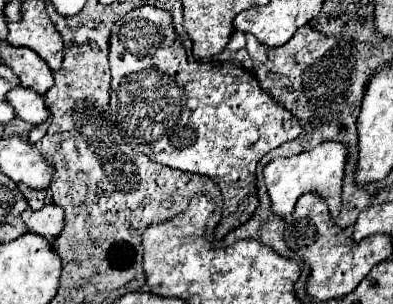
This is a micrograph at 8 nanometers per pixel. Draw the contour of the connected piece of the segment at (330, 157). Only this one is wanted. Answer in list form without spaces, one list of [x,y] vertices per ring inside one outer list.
[[[325,141],[325,143],[321,143],[309,151],[303,151],[299,155],[273,159],[263,171],[273,211],[281,217],[289,217],[293,213],[297,199],[303,193],[317,193],[329,203],[331,217],[335,219],[341,211],[341,187],[343,187],[347,157],[349,157],[349,147],[345,143]]]

